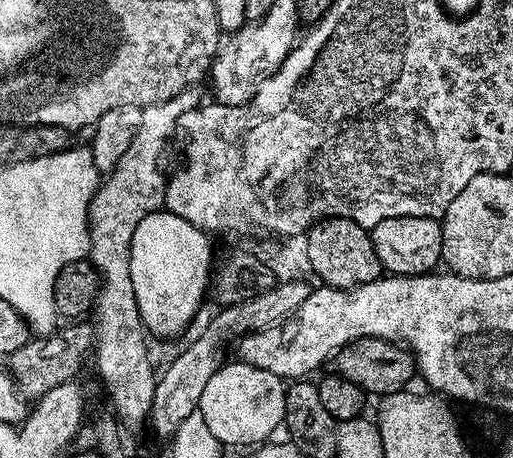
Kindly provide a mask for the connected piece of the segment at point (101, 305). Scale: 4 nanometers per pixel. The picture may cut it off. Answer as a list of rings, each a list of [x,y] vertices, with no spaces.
[[[195,88],[182,90],[163,103],[142,109],[137,136],[133,136],[117,168],[100,181],[87,213],[87,252],[91,265],[99,273],[99,291],[93,307],[93,362],[95,358],[100,376],[107,381],[114,417],[128,428],[136,428],[148,421],[157,381],[157,370],[151,367],[151,358],[147,355],[149,335],[139,319],[137,292],[133,290],[129,268],[133,232],[137,232],[137,224],[141,224],[145,216],[164,209],[167,178],[165,170],[163,174],[163,153],[167,150],[167,141],[176,137],[179,117],[200,105],[199,92]]]

